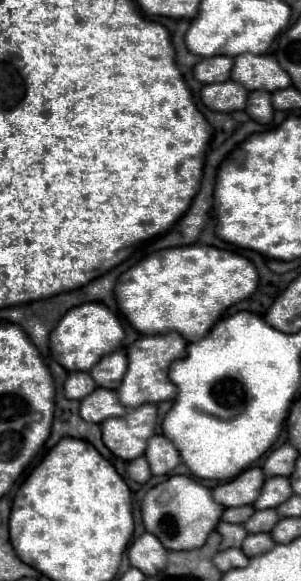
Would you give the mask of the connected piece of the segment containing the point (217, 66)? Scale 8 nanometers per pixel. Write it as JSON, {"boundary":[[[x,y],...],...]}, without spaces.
{"boundary":[[[212,56],[212,58],[204,58],[194,66],[194,78],[198,82],[204,84],[212,84],[212,82],[224,82],[230,78],[230,70],[232,70],[234,60],[228,56]]]}

